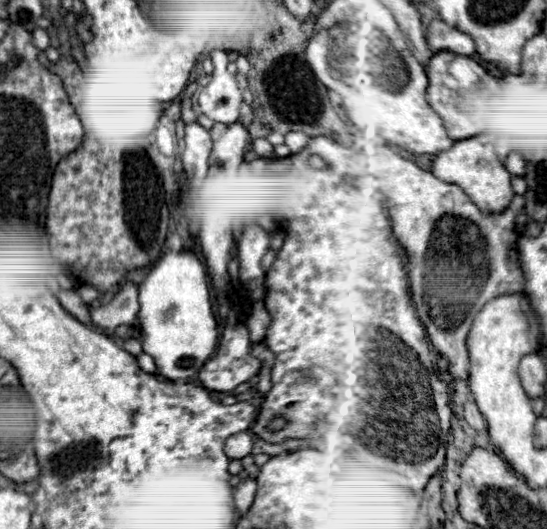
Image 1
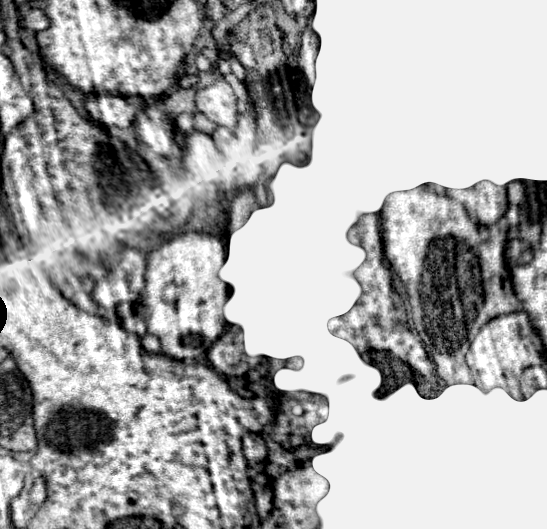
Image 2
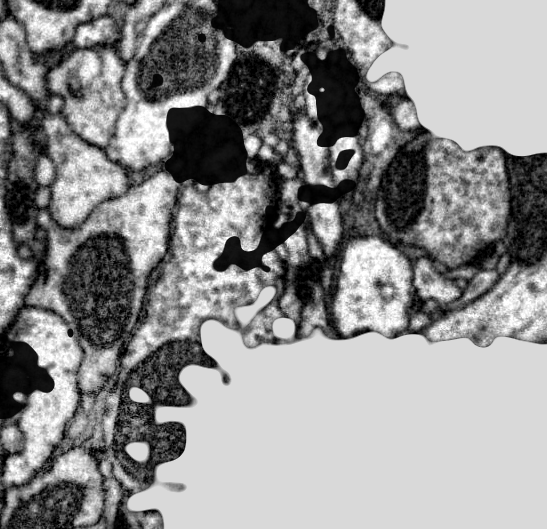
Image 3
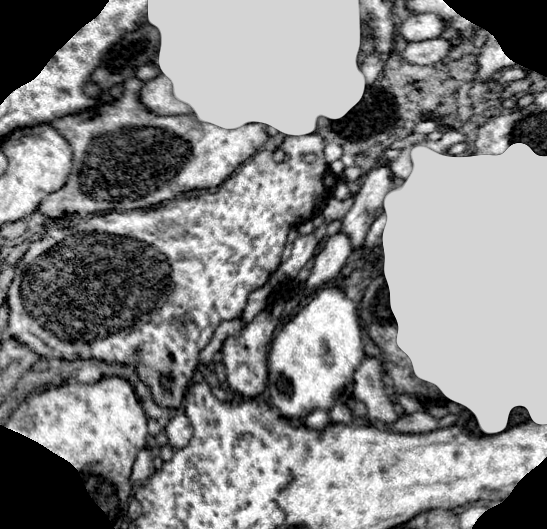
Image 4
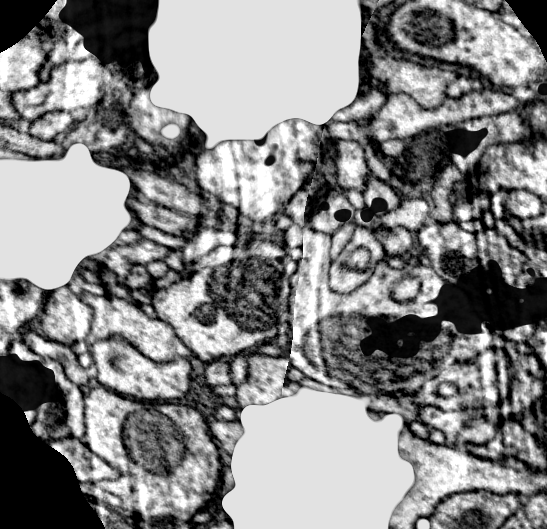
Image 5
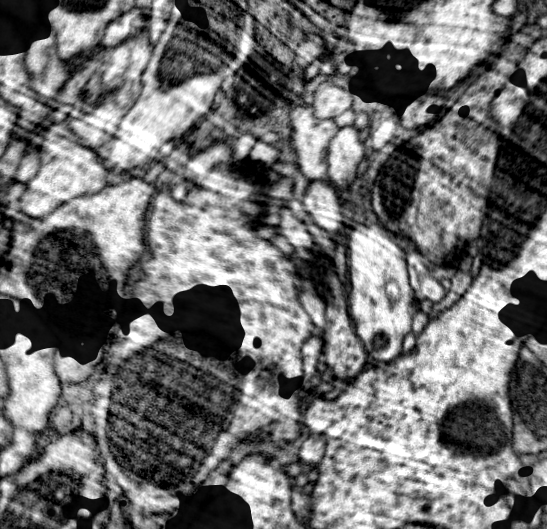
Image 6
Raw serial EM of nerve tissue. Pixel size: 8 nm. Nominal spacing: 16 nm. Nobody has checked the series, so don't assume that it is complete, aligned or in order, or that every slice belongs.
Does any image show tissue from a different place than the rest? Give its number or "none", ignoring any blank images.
5

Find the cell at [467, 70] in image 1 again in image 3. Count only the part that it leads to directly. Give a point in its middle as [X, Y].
[92, 117]

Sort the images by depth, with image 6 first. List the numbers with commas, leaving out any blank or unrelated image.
6, 2, 3, 4, 1

